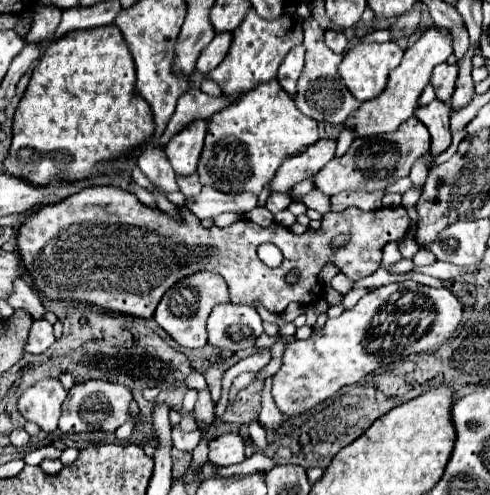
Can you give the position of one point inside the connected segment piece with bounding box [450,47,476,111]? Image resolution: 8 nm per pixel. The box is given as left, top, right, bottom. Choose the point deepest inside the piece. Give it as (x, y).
(464, 93)

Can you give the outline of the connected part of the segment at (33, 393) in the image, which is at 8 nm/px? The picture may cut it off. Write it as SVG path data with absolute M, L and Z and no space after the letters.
M44 379L20 395L18 411L24 415L26 421L36 423L44 433L54 433L58 429L64 399L66 391L60 381Z

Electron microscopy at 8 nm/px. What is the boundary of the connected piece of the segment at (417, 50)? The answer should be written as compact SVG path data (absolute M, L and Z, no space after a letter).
M436 25L424 29L420 39L404 51L404 59L398 65L398 69L394 69L394 73L390 73L386 93L382 93L382 97L376 97L376 101L366 101L366 105L360 105L358 113L354 113L354 117L350 117L350 121L346 121L346 125L354 125L356 135L362 135L362 137L396 131L400 127L400 123L404 123L406 119L410 119L414 115L414 109L418 107L418 99L420 99L424 87L430 83L432 69L438 63L444 63L452 55L452 39L454 39L452 29L444 29L444 27L436 27Z

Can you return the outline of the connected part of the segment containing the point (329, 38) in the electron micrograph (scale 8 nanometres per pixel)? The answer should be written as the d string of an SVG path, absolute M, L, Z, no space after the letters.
M328 29L328 31L326 31L324 41L326 41L326 45L328 45L334 53L342 53L344 47L346 47L346 43L348 43L346 35L344 35L342 31L334 31L334 29Z

